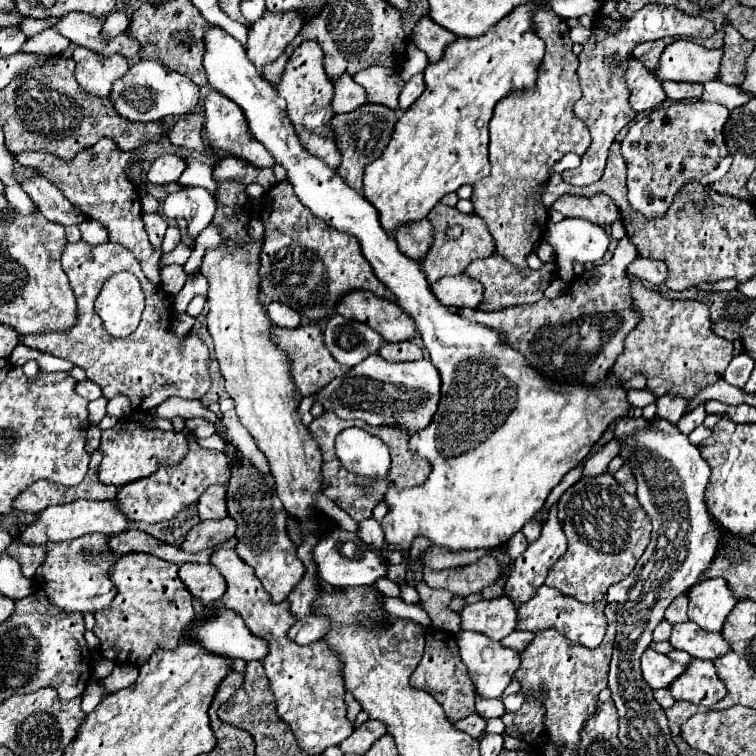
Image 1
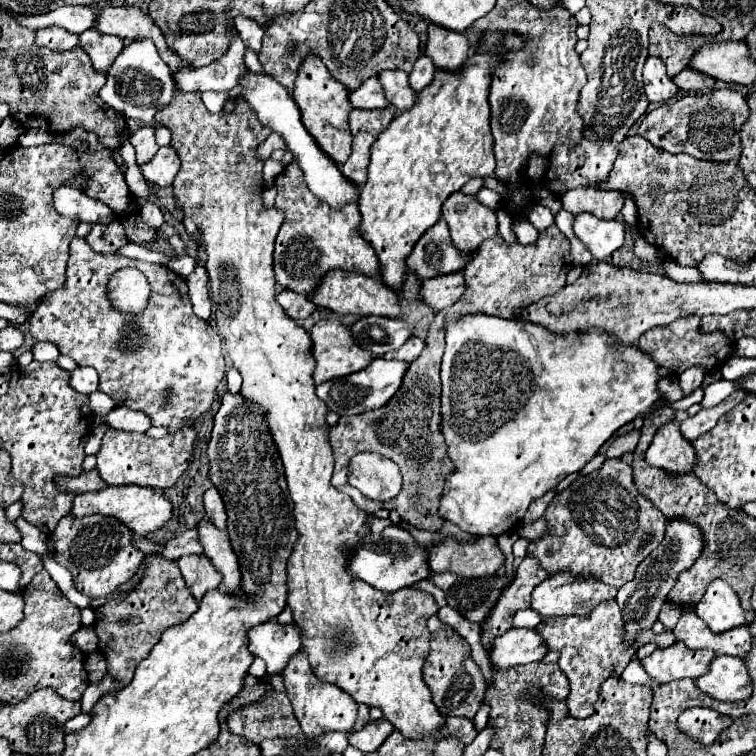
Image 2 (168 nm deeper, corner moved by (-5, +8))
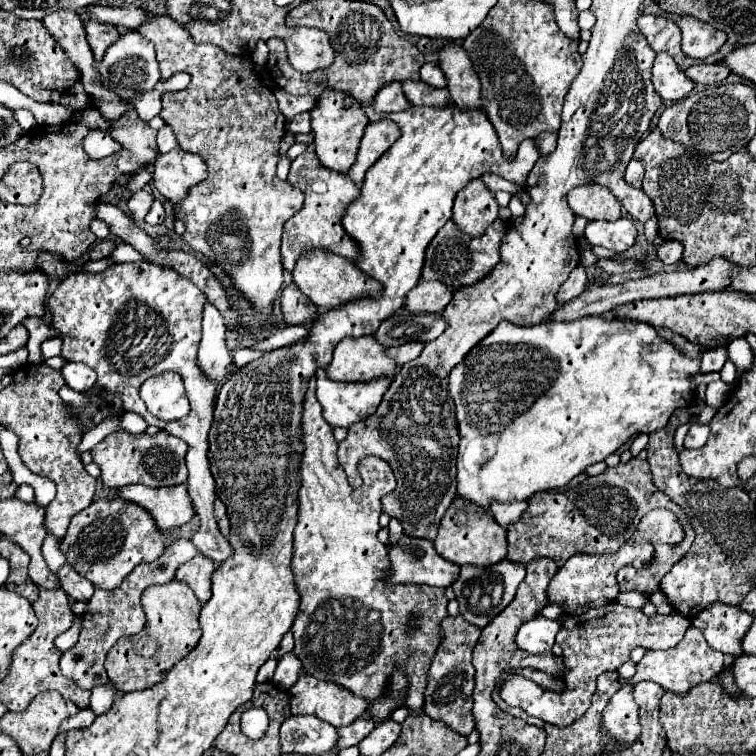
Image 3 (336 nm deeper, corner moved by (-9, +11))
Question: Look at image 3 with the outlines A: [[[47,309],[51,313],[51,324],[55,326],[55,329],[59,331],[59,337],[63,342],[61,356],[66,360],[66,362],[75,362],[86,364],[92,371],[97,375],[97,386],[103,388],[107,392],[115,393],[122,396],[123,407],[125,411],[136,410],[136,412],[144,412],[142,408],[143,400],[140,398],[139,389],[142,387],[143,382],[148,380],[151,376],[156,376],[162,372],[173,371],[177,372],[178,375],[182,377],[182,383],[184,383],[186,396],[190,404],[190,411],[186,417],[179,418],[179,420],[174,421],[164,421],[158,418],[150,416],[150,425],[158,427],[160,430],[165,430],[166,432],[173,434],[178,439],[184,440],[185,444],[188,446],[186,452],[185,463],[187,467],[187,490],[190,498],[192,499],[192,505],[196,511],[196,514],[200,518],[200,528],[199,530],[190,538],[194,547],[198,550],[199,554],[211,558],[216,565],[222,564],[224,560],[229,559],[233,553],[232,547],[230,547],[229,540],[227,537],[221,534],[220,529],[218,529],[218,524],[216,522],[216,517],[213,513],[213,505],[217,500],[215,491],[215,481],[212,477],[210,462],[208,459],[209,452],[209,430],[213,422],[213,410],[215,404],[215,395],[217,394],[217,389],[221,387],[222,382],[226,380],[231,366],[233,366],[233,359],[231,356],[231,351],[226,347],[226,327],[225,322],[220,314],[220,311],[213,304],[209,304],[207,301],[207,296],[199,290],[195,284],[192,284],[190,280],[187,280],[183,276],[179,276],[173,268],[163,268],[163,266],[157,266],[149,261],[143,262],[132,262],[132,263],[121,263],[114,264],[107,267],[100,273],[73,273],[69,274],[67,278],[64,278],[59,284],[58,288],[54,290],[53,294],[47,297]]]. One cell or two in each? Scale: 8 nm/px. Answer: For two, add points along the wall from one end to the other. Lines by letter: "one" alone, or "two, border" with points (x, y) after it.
A: two, border (208, 302), (202, 308), (201, 336), (196, 350), (196, 364), (201, 373), (217, 388)

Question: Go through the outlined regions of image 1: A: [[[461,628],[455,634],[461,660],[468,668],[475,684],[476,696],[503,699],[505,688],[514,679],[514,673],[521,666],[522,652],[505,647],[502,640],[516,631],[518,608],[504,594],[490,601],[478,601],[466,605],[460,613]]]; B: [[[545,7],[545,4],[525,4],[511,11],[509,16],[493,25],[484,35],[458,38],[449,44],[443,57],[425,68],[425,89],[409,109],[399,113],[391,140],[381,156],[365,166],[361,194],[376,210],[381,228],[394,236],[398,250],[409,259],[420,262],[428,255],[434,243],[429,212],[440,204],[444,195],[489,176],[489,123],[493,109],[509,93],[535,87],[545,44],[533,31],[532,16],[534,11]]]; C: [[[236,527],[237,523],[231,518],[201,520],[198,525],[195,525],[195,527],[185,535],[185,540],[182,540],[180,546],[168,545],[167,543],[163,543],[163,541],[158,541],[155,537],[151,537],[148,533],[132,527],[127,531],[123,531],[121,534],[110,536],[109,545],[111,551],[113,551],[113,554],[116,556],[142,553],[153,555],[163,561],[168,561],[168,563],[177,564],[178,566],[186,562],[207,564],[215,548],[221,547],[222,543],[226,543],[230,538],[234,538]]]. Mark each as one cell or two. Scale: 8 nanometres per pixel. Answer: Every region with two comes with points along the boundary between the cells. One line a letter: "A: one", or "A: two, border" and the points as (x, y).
A: two, border (461, 628), (480, 631), (501, 642)
B: two, border (427, 218), (407, 225), (401, 225), (393, 233), (394, 235)
C: two, border (180, 546), (187, 553), (198, 553), (209, 547), (214, 548)

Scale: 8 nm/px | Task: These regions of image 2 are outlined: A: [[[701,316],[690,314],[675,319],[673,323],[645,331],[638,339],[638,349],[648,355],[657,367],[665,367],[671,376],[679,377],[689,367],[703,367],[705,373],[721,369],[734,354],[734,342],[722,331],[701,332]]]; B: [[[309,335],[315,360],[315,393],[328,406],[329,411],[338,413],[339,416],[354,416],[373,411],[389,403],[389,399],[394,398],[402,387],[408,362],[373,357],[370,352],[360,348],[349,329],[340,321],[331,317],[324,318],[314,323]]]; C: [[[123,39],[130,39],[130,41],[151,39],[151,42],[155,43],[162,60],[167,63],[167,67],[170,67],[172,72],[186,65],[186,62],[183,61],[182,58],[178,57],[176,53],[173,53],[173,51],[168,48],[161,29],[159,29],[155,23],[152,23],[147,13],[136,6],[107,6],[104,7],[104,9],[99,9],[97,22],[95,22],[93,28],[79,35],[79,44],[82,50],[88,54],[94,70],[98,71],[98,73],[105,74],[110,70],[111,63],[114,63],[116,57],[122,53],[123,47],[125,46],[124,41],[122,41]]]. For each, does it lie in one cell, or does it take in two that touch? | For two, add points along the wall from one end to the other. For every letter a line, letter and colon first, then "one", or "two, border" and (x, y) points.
A: one
B: two, border (373, 357), (359, 370), (341, 377), (330, 378), (317, 386)
C: two, border (92, 28), (105, 34), (117, 35), (122, 39)

